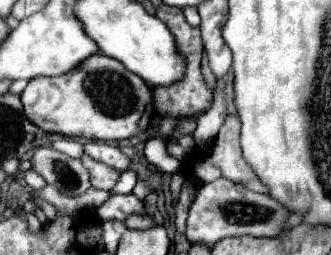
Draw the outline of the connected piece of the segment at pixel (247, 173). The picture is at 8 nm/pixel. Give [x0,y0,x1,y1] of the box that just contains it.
[208,115,256,183]

